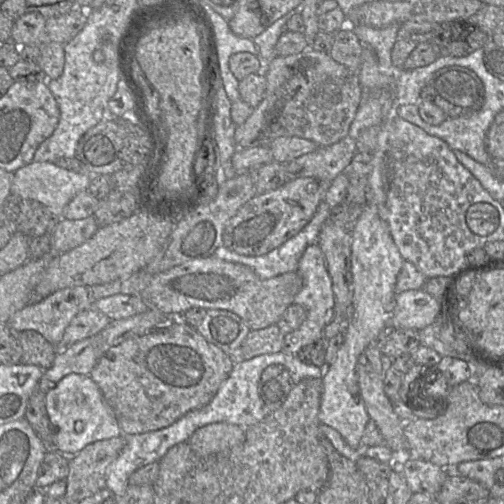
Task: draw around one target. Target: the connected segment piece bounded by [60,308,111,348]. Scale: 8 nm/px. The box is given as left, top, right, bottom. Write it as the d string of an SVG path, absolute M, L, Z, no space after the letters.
M95 308L79 312L65 329L60 348L66 348L78 341L99 334L110 322L108 316Z

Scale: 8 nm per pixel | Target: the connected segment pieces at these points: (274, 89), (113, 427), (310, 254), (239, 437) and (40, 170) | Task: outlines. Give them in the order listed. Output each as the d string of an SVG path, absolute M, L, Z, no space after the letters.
M309 47L298 54L274 56L265 63L263 75L267 81L264 98L253 109L248 119L236 127L234 139L238 149L269 146L274 139L282 136L308 139L322 147L332 145L348 135L362 100L358 70L336 62L326 52L319 52Z
M71 373L45 392L45 407L54 428L54 448L73 456L96 441L122 435L119 423L99 387L89 375Z
M318 243L311 244L305 249L299 260L297 272L302 277L303 286L294 297L294 304L298 304L306 310L306 318L298 329L284 337L282 351L289 354L297 354L302 347L323 340L323 330L330 322L335 307L331 277L326 267L325 256Z
M211 423L196 430L186 441L192 450L210 455L229 450L245 440L245 428L230 423Z
M31 162L13 173L10 193L25 199L35 200L49 211L62 218L64 210L69 202L81 191L87 190L92 175L76 173L55 166L51 162Z

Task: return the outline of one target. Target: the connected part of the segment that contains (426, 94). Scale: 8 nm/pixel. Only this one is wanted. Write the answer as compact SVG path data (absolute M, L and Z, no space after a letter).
M447 66L436 71L425 84L420 99L438 106L447 118L472 114L484 101L483 83L463 66Z

